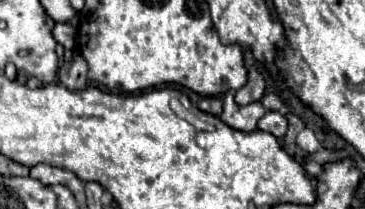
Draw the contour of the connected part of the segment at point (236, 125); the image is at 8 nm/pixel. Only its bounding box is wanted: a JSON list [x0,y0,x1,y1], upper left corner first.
[220,90,266,132]

